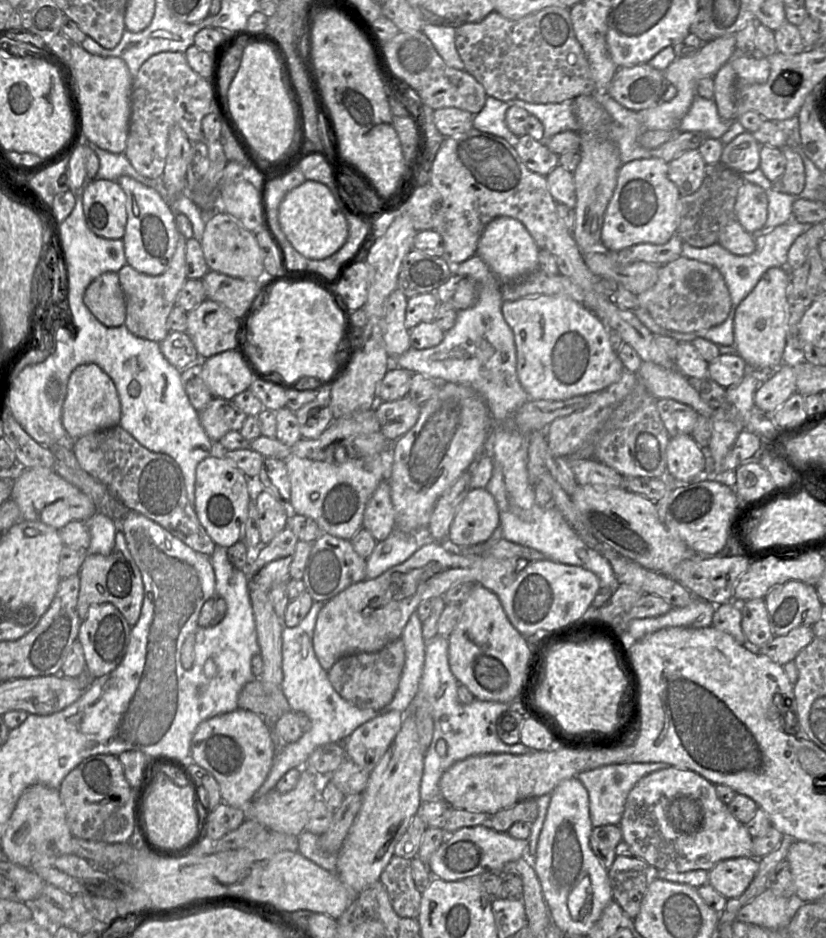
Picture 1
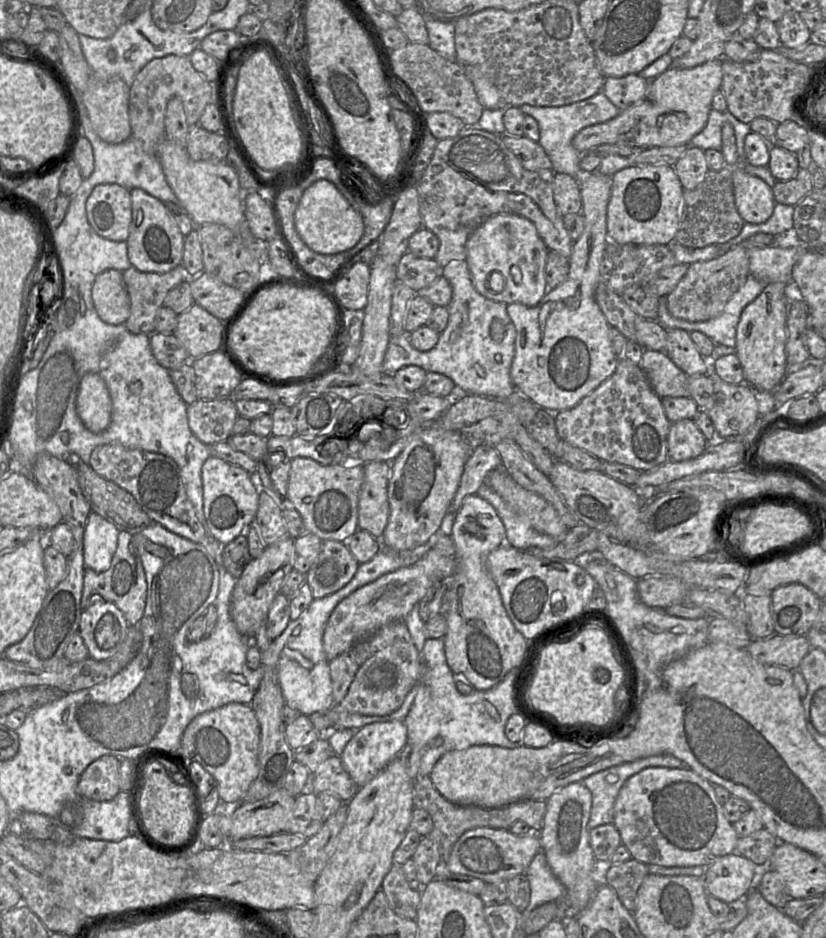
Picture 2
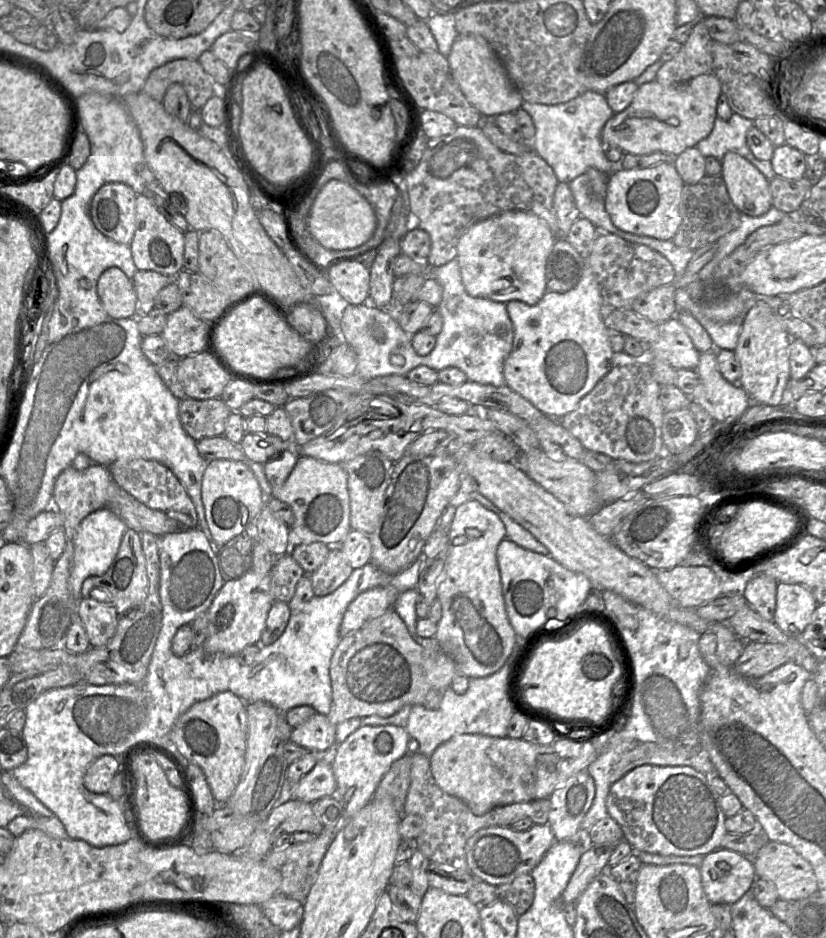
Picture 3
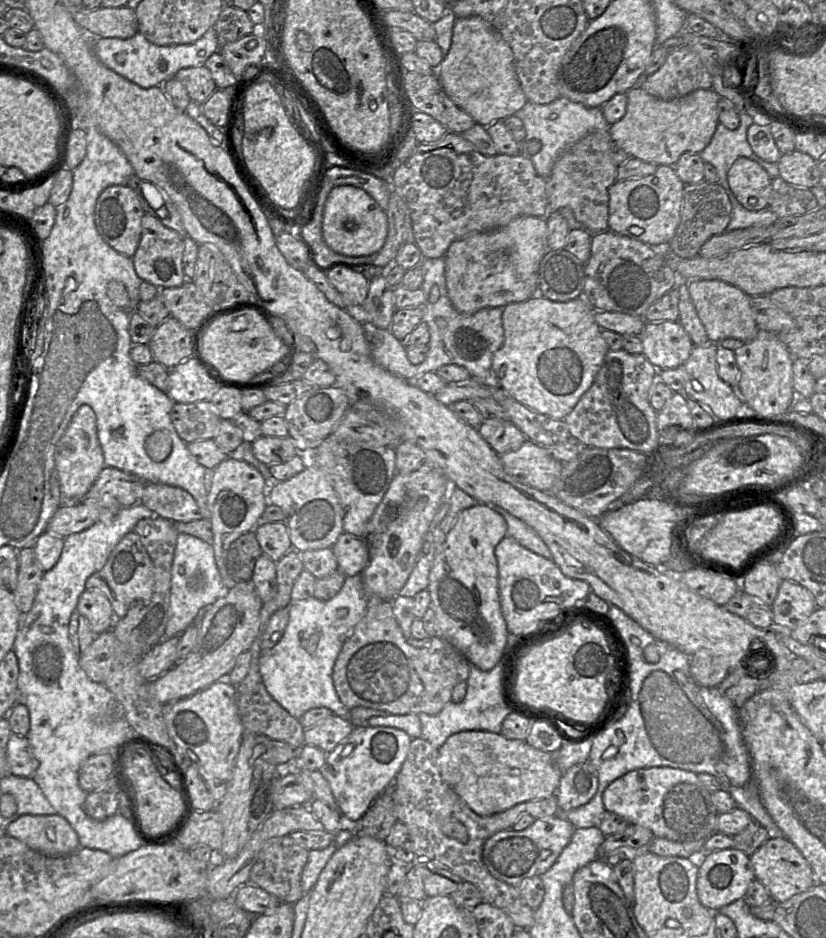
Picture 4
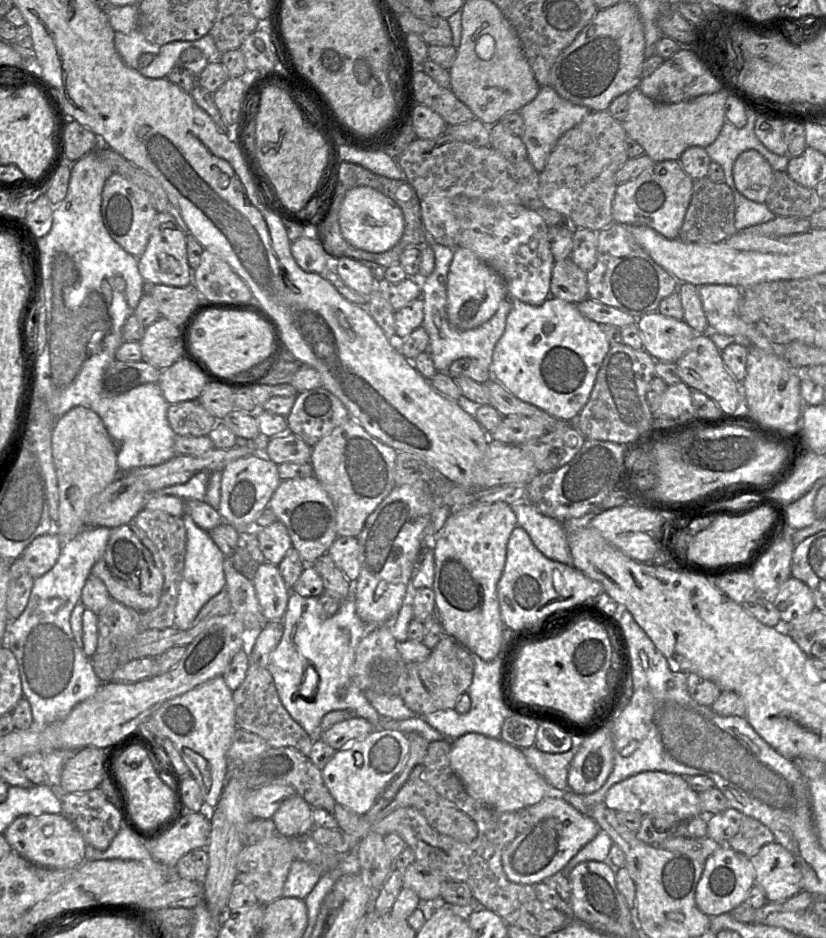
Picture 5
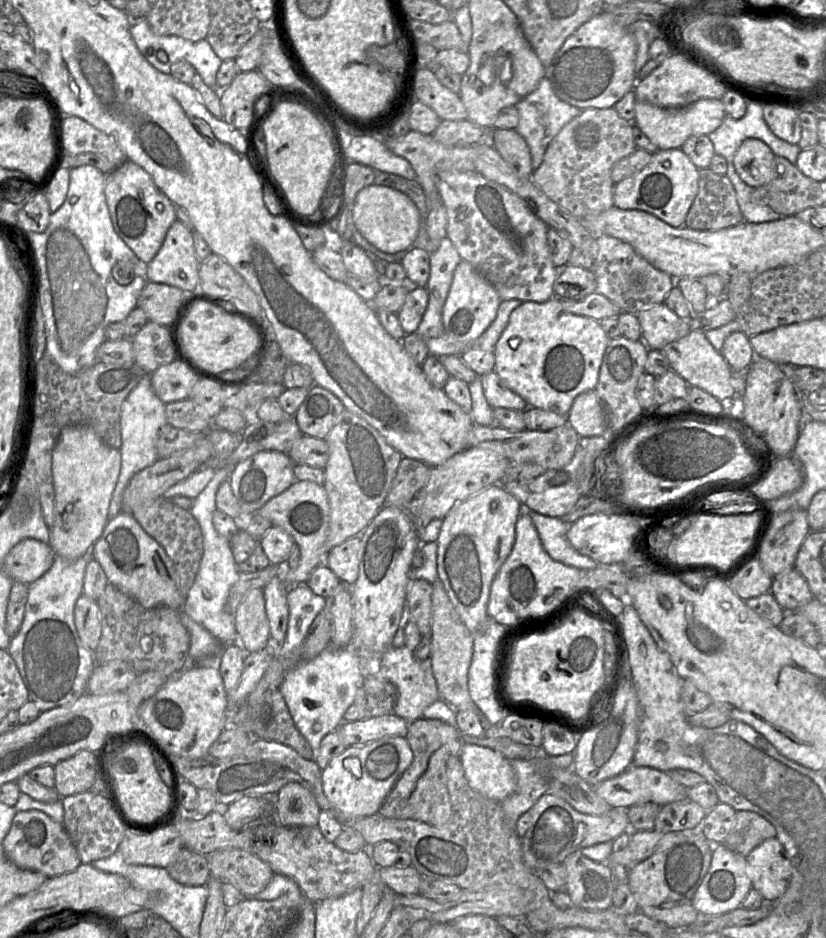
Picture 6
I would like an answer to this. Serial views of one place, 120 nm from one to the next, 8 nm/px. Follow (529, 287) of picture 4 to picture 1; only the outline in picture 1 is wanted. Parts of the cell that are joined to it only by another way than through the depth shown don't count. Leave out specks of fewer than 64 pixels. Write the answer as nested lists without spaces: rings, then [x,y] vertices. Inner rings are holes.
[[[497,217],[484,228],[477,245],[478,255],[497,276],[501,284],[516,281],[538,269],[540,248],[518,220],[511,217]]]

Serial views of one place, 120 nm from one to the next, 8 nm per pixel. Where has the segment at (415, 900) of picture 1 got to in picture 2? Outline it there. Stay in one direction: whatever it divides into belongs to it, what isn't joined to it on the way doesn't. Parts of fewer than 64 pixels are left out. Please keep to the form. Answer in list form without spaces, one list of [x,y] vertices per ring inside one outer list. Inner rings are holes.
[[[393,863],[383,879],[381,888],[395,914],[402,918],[416,920],[422,894],[410,887],[401,864]]]

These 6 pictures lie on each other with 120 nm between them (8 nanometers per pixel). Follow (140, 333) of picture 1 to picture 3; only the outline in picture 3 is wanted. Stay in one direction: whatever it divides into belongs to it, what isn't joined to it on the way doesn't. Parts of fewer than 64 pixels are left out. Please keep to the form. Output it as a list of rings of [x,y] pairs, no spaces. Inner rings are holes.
[[[138,270],[133,279],[137,294],[136,317],[143,317],[154,309],[154,300],[157,294],[175,277],[168,277],[155,271]]]

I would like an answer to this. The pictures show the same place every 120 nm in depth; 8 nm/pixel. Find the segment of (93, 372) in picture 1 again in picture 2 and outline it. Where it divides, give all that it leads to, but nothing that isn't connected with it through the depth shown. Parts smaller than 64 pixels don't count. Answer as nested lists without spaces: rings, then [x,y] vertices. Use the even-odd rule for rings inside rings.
[[[87,373],[82,378],[76,397],[76,411],[85,427],[93,433],[100,433],[110,425],[112,398],[98,373]]]

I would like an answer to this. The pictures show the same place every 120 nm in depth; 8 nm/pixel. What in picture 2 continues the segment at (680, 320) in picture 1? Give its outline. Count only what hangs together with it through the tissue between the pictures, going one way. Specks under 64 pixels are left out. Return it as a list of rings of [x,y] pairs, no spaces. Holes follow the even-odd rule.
[[[756,233],[717,258],[690,264],[674,290],[666,296],[669,312],[676,318],[690,322],[705,321],[718,316],[750,274],[750,250],[774,245],[774,241],[775,236],[772,234]]]

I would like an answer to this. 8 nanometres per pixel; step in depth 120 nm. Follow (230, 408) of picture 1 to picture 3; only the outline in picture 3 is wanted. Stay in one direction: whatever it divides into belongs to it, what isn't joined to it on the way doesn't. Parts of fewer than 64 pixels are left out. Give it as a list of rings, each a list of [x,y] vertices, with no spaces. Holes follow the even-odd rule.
[[[221,398],[180,400],[179,417],[184,430],[196,441],[223,436],[233,411]]]

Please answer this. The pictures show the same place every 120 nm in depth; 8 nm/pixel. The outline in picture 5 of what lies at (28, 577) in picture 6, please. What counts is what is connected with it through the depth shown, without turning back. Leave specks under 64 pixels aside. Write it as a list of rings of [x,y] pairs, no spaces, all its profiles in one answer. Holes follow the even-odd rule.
[[[56,532],[36,537],[23,551],[28,573],[38,578],[53,568],[62,549],[63,540]]]

